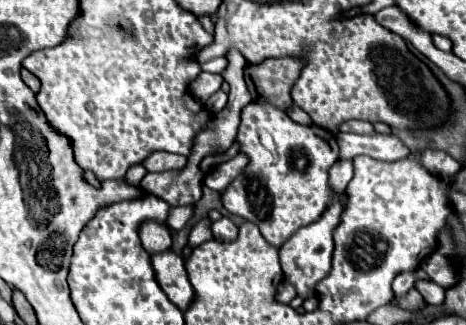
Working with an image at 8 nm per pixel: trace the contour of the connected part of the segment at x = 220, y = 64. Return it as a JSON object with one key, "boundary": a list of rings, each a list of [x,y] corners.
{"boundary":[[[225,56],[214,58],[202,64],[202,70],[204,70],[204,72],[220,74],[220,72],[222,72],[222,68],[226,68]]]}

